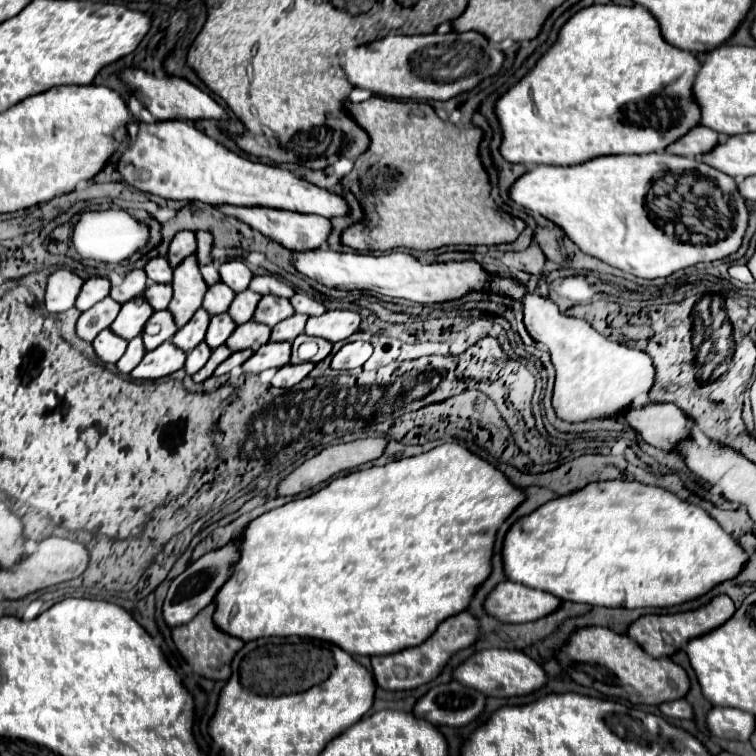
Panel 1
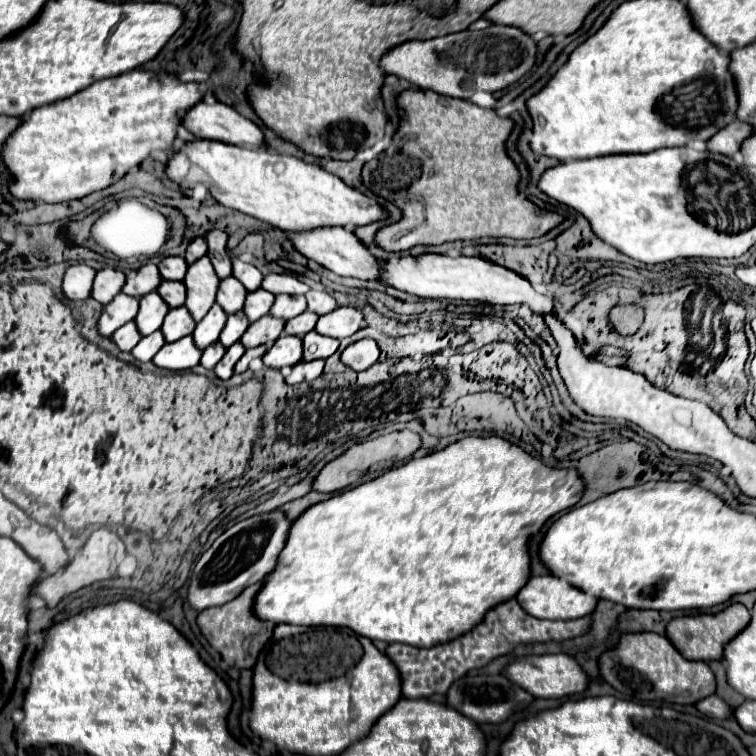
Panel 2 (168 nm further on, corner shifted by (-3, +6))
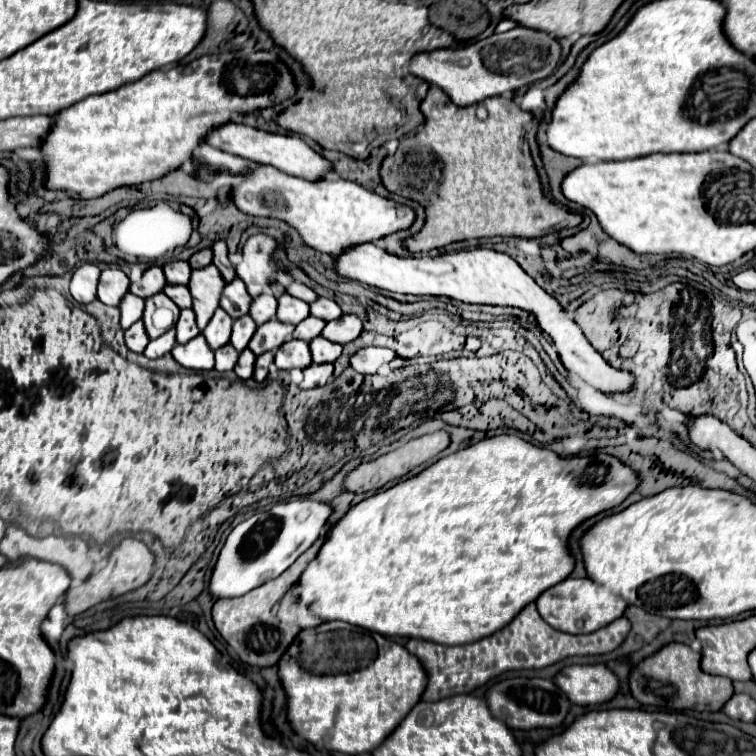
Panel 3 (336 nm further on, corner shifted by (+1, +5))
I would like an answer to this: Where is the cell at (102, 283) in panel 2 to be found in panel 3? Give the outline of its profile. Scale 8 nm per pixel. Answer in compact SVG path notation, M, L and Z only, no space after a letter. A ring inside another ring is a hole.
M108 267L102 271L100 275L100 283L98 283L98 299L104 305L112 305L118 307L122 297L128 293L130 287L130 279L128 275L118 269L118 267Z

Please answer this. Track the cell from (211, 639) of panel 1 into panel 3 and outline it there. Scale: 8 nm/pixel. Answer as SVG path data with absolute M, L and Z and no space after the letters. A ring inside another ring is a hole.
M316 541L312 549L308 549L294 565L290 565L280 577L266 581L264 585L252 589L250 593L242 597L230 597L230 599L218 599L212 609L212 619L220 635L226 639L226 643L238 653L238 657L248 665L258 667L272 667L280 661L280 657L286 653L286 649L292 645L294 637L302 629L318 627L324 623L316 613L302 611L300 609L300 575L306 569L306 565L318 555L322 547L322 541Z

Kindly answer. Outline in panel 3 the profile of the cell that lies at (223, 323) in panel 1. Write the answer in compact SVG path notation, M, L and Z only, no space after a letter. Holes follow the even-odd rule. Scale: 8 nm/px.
M244 315L240 319L234 321L234 327L232 327L232 337L230 337L230 343L236 345L236 349L244 351L248 347L248 341L252 339L252 335L256 333L258 325L254 323L254 319L250 315Z

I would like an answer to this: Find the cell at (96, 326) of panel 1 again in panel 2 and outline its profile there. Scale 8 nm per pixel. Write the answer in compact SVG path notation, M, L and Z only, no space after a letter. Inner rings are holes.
M122 292L118 296L114 296L108 304L104 304L102 314L98 316L98 322L96 322L98 334L100 336L110 336L122 324L134 320L136 308L138 308L138 300L136 298L124 296Z

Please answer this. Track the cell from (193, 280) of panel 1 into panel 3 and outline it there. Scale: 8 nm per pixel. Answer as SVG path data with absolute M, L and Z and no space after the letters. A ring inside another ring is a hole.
M214 265L192 271L192 279L190 279L188 287L190 287L190 293L194 297L192 309L196 313L196 321L198 321L200 331L204 331L204 327L212 319L214 311L218 309L224 285L226 283Z

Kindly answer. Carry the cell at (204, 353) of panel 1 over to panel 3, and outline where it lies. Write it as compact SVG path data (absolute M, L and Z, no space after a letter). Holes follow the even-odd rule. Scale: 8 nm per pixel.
M224 345L216 351L216 371L232 371L234 365L238 363L240 353L232 345Z

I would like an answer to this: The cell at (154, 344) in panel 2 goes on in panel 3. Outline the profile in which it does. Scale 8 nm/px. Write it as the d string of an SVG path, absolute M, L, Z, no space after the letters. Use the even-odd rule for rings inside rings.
M172 327L172 329L170 329L168 333L164 333L162 337L152 339L152 341L148 343L148 349L144 351L144 355L150 357L150 359L158 359L158 357L170 353L170 351L174 349L174 345L176 345L176 329Z

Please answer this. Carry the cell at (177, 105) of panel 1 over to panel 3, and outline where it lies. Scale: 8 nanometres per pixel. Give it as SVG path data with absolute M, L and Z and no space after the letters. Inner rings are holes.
M232 123L232 125L224 125L224 129L216 129L216 133L208 137L208 145L218 147L226 153L244 157L244 159L252 159L260 165L272 165L280 169L282 173L288 173L292 177L300 177L306 181L320 181L334 171L334 165L328 159L324 159L320 153L316 153L298 135L276 135L276 133L266 133L266 131L248 127L248 125Z

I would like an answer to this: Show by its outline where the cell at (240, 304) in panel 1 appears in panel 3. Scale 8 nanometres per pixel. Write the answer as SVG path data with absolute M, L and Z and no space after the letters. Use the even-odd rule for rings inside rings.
M260 295L254 299L252 309L250 309L250 317L258 323L264 325L266 321L276 317L276 309L278 309L278 301L274 295Z

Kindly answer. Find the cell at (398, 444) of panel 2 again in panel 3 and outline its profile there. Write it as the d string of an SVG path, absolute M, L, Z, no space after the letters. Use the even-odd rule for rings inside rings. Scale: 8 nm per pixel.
M436 431L432 435L424 435L420 439L412 439L406 445L402 445L398 451L386 453L382 457L378 457L376 461L370 463L362 463L358 469L354 469L348 479L346 479L346 489L352 493L366 493L366 491L378 491L382 489L386 483L390 481L400 481L404 475L408 475L412 469L416 469L418 465L430 461L432 457L436 457L440 451L444 451L450 445L450 433L448 431Z

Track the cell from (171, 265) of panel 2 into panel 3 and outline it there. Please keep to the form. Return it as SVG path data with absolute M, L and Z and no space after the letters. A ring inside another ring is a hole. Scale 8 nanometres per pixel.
M172 261L172 263L164 265L164 273L166 273L168 283L172 283L172 285L188 285L192 269L190 269L190 265L186 261Z

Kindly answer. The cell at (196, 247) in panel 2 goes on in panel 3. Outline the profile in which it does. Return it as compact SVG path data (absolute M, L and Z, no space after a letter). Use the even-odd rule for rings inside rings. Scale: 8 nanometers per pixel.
M202 249L202 251L198 251L198 253L194 253L192 255L192 259L190 259L190 267L192 269L202 269L202 267L206 267L206 265L210 265L212 263L212 249Z

